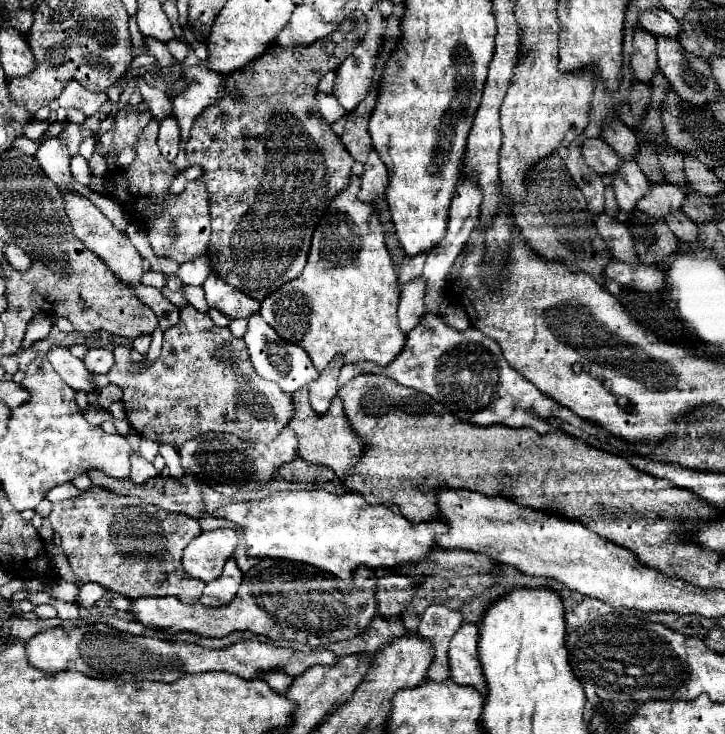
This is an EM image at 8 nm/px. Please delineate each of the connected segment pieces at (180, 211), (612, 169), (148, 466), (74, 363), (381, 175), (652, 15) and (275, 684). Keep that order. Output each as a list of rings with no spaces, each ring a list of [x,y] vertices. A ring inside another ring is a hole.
[[[151,120],[143,132],[139,134],[137,142],[137,158],[131,164],[131,168],[113,170],[109,178],[105,178],[103,196],[111,198],[113,202],[125,206],[129,216],[141,216],[145,220],[143,229],[149,236],[149,244],[153,252],[158,256],[164,256],[177,260],[179,264],[193,260],[197,256],[207,254],[211,226],[209,226],[209,192],[207,186],[201,180],[193,180],[187,184],[187,188],[181,194],[173,194],[171,180],[179,174],[179,168],[165,160],[157,148],[157,130],[159,122]],[[169,226],[177,226],[177,235],[170,238],[167,235]]]
[[[591,138],[591,140],[583,142],[583,158],[599,176],[615,174],[623,162],[615,154],[615,150],[599,138]]]
[[[137,452],[131,456],[131,482],[135,482],[135,484],[143,484],[143,482],[147,482],[147,480],[151,480],[151,478],[157,478],[157,476],[161,476],[161,472],[151,464],[151,462],[147,462],[143,456],[139,456]]]
[[[55,346],[49,350],[47,360],[51,362],[51,366],[55,368],[55,372],[69,384],[73,386],[73,390],[77,392],[85,392],[85,394],[95,394],[97,392],[97,384],[93,380],[93,374],[85,368],[83,360],[71,356],[71,352],[63,346]]]
[[[373,150],[369,154],[369,160],[365,164],[365,174],[361,176],[361,190],[359,190],[359,200],[361,202],[375,202],[379,196],[385,194],[389,180],[387,180],[387,168]]]
[[[649,10],[643,12],[639,18],[639,24],[643,30],[647,30],[653,36],[665,36],[665,38],[677,38],[681,34],[681,24],[665,10]]]
[[[267,672],[267,674],[263,674],[261,678],[263,678],[265,682],[269,682],[269,686],[271,686],[277,694],[287,692],[287,688],[289,688],[291,682],[293,682],[293,678],[287,676],[285,672]]]

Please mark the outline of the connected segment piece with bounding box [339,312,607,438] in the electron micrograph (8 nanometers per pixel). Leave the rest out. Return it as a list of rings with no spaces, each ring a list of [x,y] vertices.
[[[427,312],[423,320],[409,332],[403,352],[389,366],[383,368],[371,362],[361,362],[355,366],[347,364],[341,368],[339,384],[345,386],[351,378],[365,372],[385,374],[403,386],[425,392],[433,400],[445,404],[445,408],[449,408],[461,420],[477,426],[503,424],[511,428],[533,428],[537,434],[547,434],[551,432],[551,424],[547,424],[549,418],[557,418],[581,428],[585,434],[599,438],[607,436],[601,428],[595,428],[587,420],[573,414],[569,408],[553,402],[553,398],[539,394],[537,386],[533,386],[527,378],[521,378],[521,374],[517,374],[517,370],[505,362],[495,340],[487,338],[475,328],[457,332],[445,326],[435,312]]]

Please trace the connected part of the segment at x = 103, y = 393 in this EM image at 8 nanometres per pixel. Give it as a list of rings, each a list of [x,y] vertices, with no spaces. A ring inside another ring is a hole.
[[[109,384],[109,386],[105,386],[105,388],[99,390],[99,404],[111,406],[113,402],[119,402],[121,400],[121,394],[123,394],[123,390],[119,386]]]

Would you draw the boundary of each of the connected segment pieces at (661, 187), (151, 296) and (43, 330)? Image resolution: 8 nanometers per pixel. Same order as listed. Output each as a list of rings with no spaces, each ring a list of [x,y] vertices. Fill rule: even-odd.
[[[669,182],[663,184],[651,184],[649,194],[639,200],[639,210],[645,212],[651,220],[661,222],[673,212],[681,212],[685,202],[685,192],[679,186],[673,186]]]
[[[137,286],[135,294],[157,314],[159,318],[159,328],[165,332],[171,326],[177,326],[179,320],[179,308],[173,306],[157,288],[151,286]]]
[[[37,312],[29,324],[29,332],[25,332],[25,338],[23,338],[23,348],[29,348],[31,344],[35,344],[37,340],[43,340],[47,338],[49,330],[51,330],[51,316],[45,314],[45,312]]]

